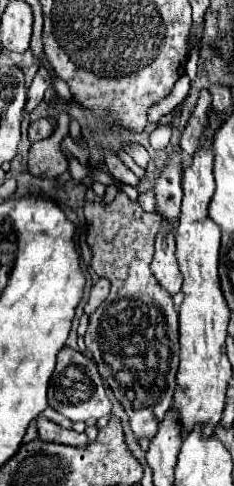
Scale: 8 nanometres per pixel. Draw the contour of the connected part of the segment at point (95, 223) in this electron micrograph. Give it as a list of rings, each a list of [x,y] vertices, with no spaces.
[[[127,193],[115,203],[87,203],[87,243],[93,251],[91,267],[111,281],[111,293],[89,317],[85,345],[93,351],[97,369],[117,401],[129,415],[137,441],[153,439],[175,391],[179,365],[179,323],[173,299],[153,277],[149,265],[155,253],[155,237],[161,231],[161,215],[147,213]]]

